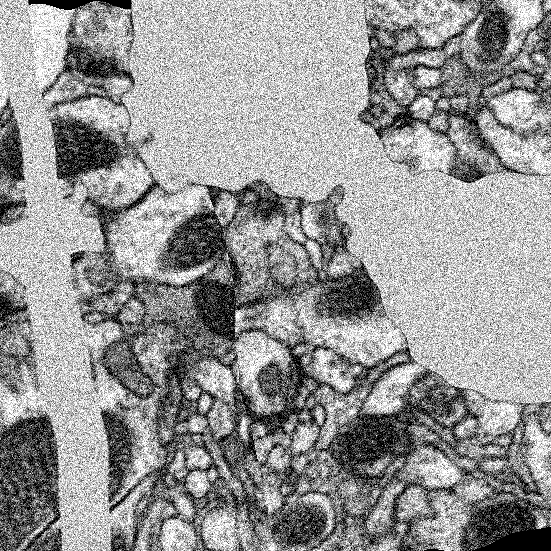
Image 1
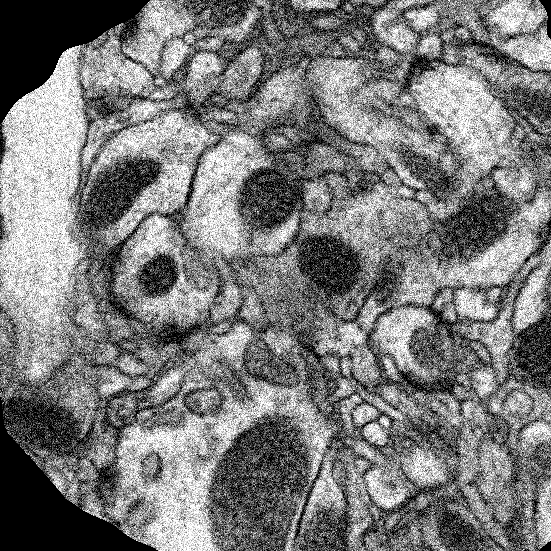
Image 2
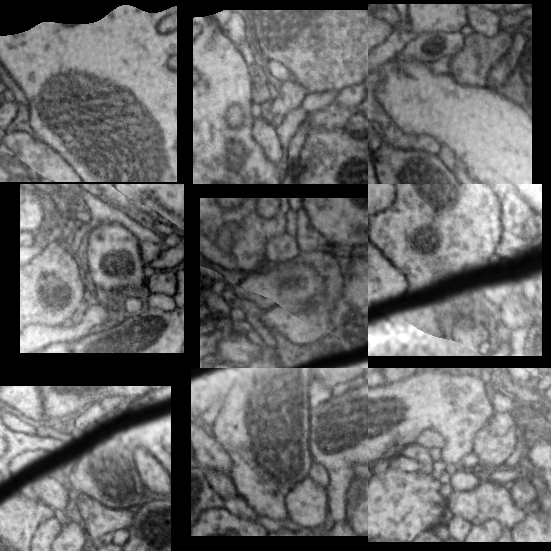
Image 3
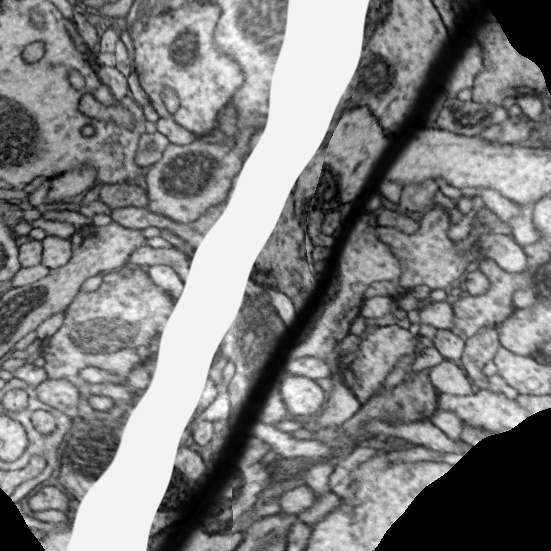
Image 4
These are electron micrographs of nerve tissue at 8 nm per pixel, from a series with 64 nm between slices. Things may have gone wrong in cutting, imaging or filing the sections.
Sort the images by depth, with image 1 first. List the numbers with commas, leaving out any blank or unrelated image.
1, 2, 3, 4

